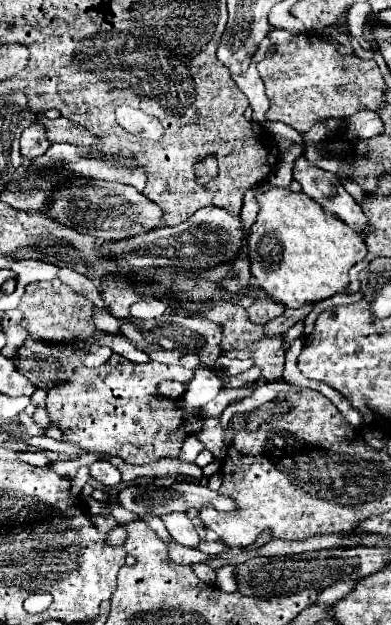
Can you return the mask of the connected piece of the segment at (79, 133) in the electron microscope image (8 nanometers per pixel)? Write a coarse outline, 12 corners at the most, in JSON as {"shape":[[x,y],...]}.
{"shape":[[39,115],[51,143],[93,145],[97,139],[65,117]]}

